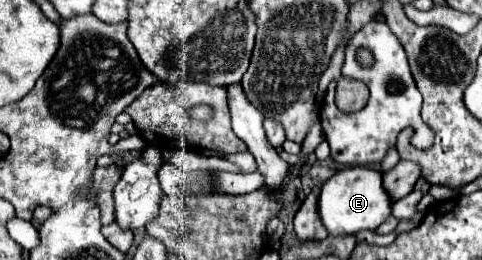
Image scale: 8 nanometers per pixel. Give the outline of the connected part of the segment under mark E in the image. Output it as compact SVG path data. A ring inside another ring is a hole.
M347 167L323 183L319 195L319 215L331 235L355 235L363 229L377 229L391 215L393 199L385 191L381 171L369 167Z

